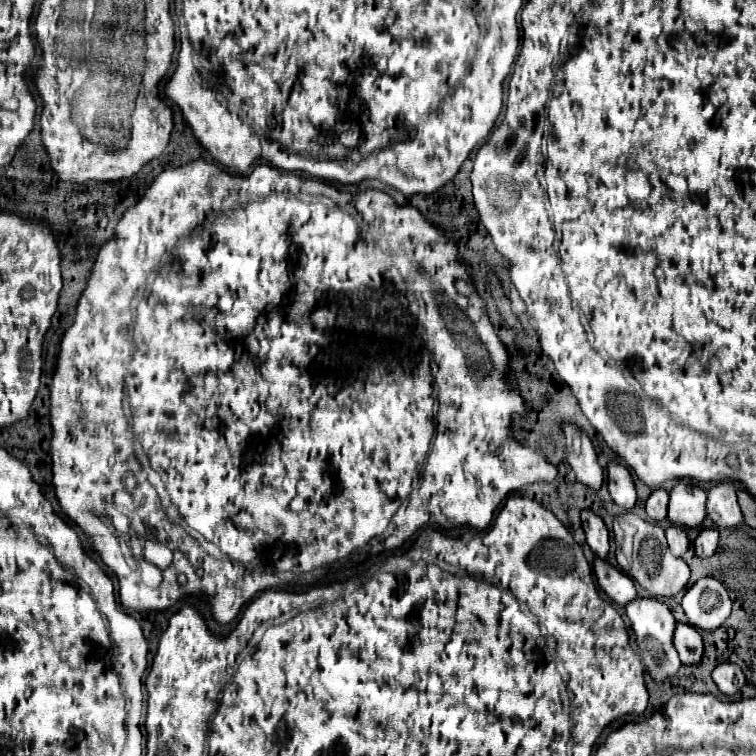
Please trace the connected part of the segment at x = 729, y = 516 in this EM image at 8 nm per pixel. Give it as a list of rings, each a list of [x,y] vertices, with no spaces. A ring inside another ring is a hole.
[[[717,484],[707,492],[707,516],[719,528],[735,528],[743,522],[743,512],[739,510],[737,492],[731,484]]]

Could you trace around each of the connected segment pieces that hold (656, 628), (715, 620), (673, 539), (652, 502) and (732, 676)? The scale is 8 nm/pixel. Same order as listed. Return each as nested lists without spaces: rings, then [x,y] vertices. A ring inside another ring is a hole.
[[[637,598],[635,602],[629,602],[625,606],[625,614],[631,620],[631,628],[633,628],[637,646],[639,646],[639,654],[641,654],[643,664],[645,664],[647,672],[651,674],[651,678],[655,682],[671,680],[681,668],[679,654],[673,646],[673,626],[677,626],[677,620],[673,618],[671,610],[655,598]]]
[[[715,578],[697,580],[685,592],[681,606],[689,618],[689,624],[699,632],[717,630],[731,614],[729,592]]]
[[[671,526],[671,528],[667,528],[665,534],[667,534],[667,544],[669,544],[669,548],[673,550],[673,554],[683,556],[683,554],[689,550],[691,542],[689,542],[689,536],[687,536],[687,532],[685,532],[683,528]]]
[[[665,488],[653,490],[647,500],[647,516],[655,522],[663,522],[667,518],[667,504],[669,504],[669,492]]]
[[[723,662],[713,670],[713,682],[723,694],[737,694],[745,686],[745,674],[733,662]]]

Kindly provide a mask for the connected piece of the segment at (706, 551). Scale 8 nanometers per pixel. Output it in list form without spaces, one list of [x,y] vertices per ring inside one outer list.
[[[713,528],[701,530],[699,536],[695,538],[693,546],[695,546],[697,556],[701,556],[701,558],[711,558],[711,556],[717,552],[717,548],[719,548],[719,532],[713,530]]]

